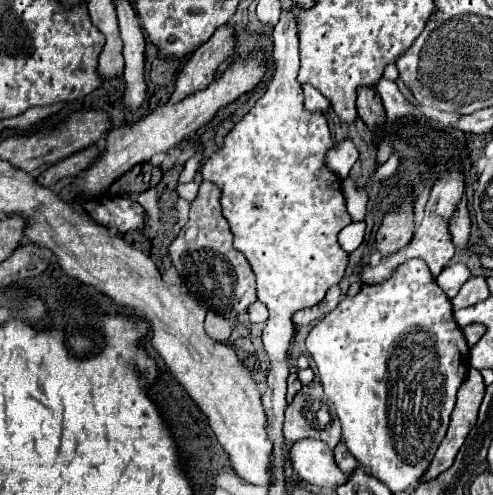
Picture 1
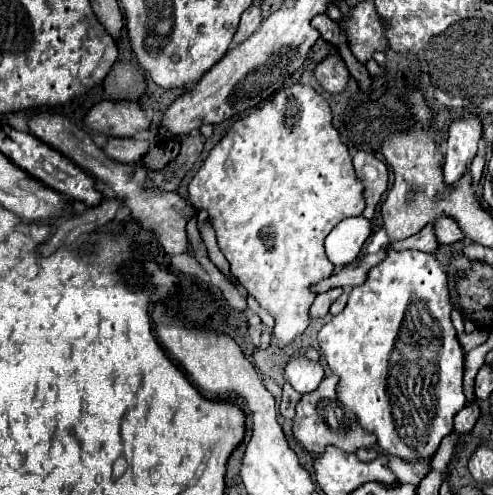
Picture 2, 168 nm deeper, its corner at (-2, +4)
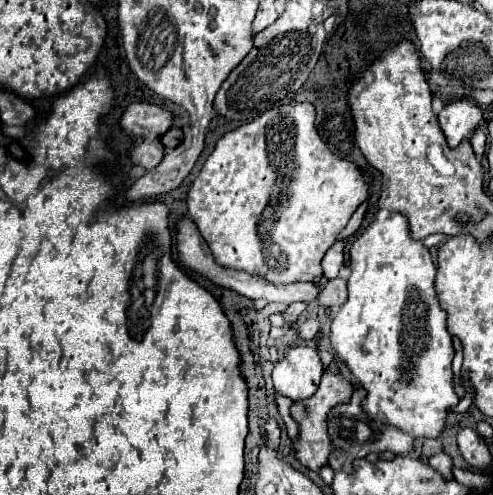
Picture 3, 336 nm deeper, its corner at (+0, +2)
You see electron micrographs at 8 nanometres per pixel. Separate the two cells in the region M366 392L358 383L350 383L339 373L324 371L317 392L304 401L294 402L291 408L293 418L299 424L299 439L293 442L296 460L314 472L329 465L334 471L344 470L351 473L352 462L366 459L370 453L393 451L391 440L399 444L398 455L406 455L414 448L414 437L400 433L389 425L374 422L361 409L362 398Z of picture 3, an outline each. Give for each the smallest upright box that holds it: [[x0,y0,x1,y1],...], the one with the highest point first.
[[291,370,351,472],[328,383,414,473]]

